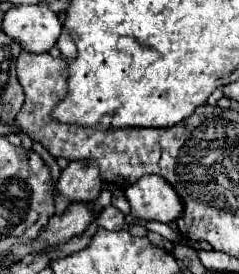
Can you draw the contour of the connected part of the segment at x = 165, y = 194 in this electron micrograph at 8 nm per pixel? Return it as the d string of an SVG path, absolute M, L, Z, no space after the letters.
M143 175L125 189L125 197L131 205L131 215L141 221L169 223L183 211L175 189L159 175Z

